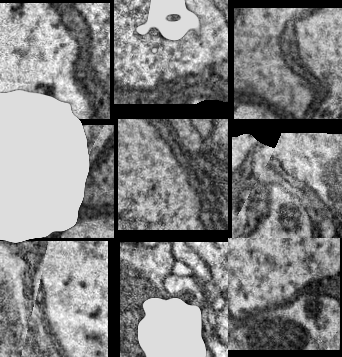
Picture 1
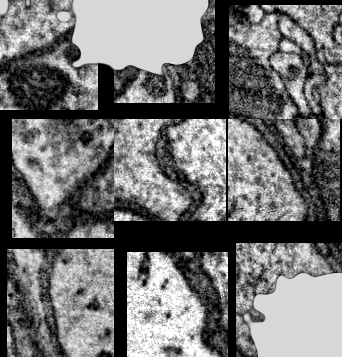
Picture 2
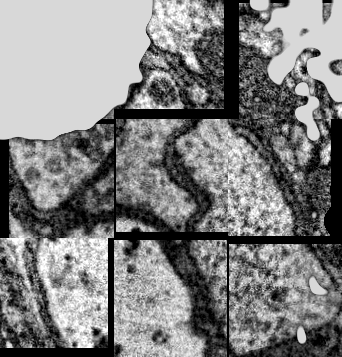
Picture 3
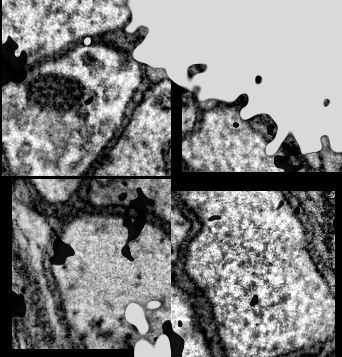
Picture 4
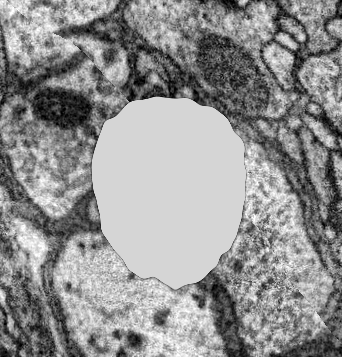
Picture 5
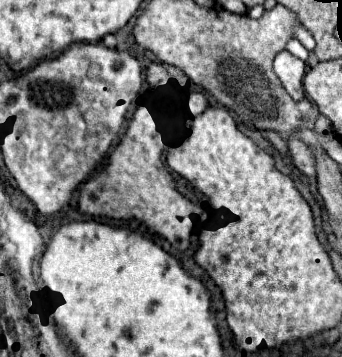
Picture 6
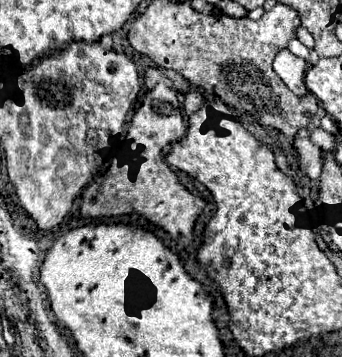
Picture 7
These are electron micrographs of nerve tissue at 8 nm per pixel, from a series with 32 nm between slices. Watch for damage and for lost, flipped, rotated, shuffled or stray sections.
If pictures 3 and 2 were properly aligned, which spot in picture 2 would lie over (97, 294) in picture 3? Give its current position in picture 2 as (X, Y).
(107, 318)

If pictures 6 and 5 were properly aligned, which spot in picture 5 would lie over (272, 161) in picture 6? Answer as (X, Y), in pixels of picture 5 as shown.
(262, 149)

